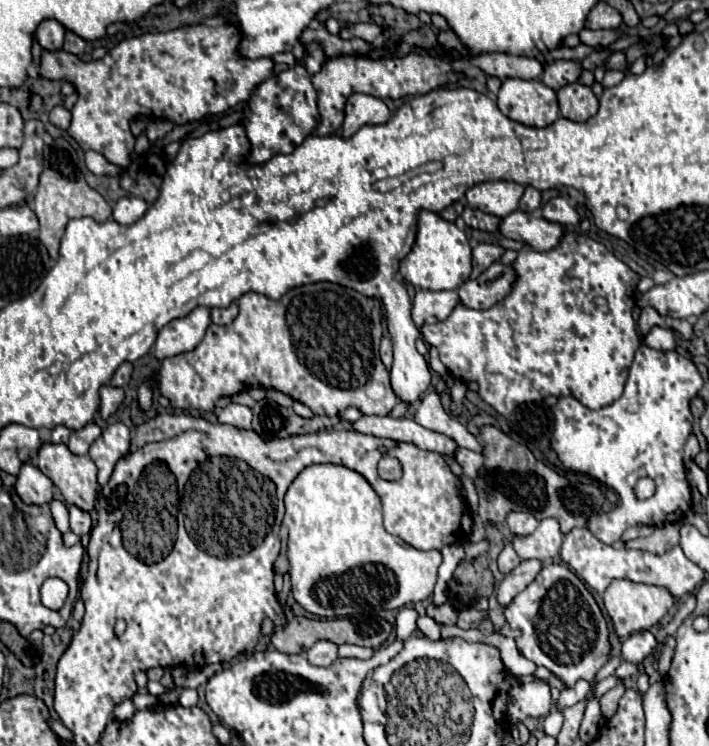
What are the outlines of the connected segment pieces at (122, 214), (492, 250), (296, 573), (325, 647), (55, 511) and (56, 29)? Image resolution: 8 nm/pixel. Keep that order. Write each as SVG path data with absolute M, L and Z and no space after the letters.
M130 195L130 197L118 199L112 217L114 217L118 223L128 225L128 223L134 223L136 219L140 219L140 215L144 215L146 209L148 209L148 205L146 205L144 199Z
M478 243L472 249L472 265L474 265L474 273L482 273L486 271L494 261L498 261L502 257L504 249L500 245L490 245L490 243Z
M332 463L308 465L290 483L284 501L284 525L290 533L288 561L291 593L306 611L326 619L334 619L352 617L358 613L376 613L380 609L398 609L430 599L432 587L436 585L436 571L442 563L440 551L420 551L390 535L382 525L380 497L360 473Z
M318 641L312 649L306 651L306 659L312 663L312 665L332 665L334 659L338 657L338 647L334 643L328 643L328 641Z
M52 499L52 501L50 501L50 511L52 511L54 523L58 525L58 529L60 529L62 533L66 533L66 531L70 529L70 527L68 527L68 509L66 509L66 505L64 505L62 501Z
M44 19L36 29L36 37L38 37L42 49L48 49L48 51L62 49L64 33L66 33L66 29L56 19Z

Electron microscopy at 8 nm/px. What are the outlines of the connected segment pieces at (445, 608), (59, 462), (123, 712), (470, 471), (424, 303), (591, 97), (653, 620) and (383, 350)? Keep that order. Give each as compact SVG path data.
M444 603L444 605L428 605L426 607L426 615L432 617L438 625L454 625L456 623L456 617L458 617L458 611L452 611L452 605L450 603Z
M44 443L38 453L38 469L52 479L66 503L92 511L96 503L96 465L88 457L78 457L66 445Z
M124 701L124 703L120 703L120 705L114 709L114 721L118 721L118 723L130 721L132 715L134 715L134 705L132 705L132 701Z
M460 449L460 451L456 451L456 459L458 459L466 477L470 477L470 479L478 477L478 471L484 463L484 457L480 453L474 453L470 449Z
M418 291L412 303L412 319L416 327L442 321L458 303L458 291Z
M582 83L564 85L558 91L558 105L560 115L572 121L586 121L598 111L598 99L590 87Z
M614 579L606 591L604 591L604 605L608 615L612 617L614 629L620 637L628 637L636 631L650 629L656 625L672 605L676 605L678 599L666 589L666 587L656 587L656 585L646 585L646 583L634 583L630 579Z
M382 337L382 343L380 343L380 357L382 357L382 363L386 365L386 369L390 369L392 365L392 341L390 337Z

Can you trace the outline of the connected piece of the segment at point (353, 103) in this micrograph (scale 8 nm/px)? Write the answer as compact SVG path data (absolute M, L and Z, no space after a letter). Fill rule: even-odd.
M352 93L346 101L346 119L342 125L342 135L352 137L362 125L380 125L390 119L390 111L384 105L384 101L372 97L372 95L362 95L362 93Z

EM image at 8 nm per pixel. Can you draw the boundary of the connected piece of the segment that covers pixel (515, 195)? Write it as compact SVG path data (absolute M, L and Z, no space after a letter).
M486 181L466 191L466 201L472 209L480 209L490 215L506 217L518 209L524 187L514 181Z

